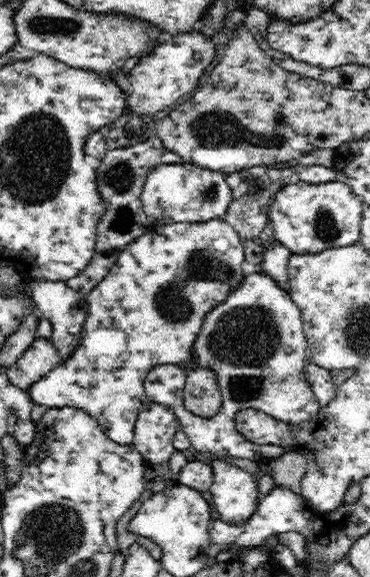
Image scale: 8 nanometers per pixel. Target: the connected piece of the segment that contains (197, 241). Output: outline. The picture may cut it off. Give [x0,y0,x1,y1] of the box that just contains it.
[28,219,245,445]

